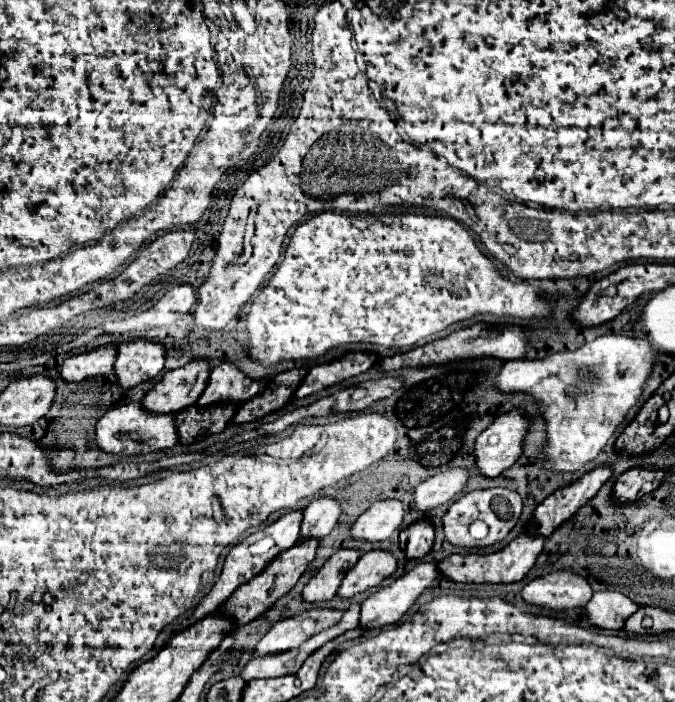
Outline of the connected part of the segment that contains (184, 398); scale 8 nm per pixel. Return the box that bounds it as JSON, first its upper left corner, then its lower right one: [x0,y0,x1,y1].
[143,358,211,412]

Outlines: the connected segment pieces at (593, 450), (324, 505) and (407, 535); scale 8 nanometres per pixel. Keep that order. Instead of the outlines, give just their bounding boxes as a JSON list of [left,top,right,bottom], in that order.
[[497,334,655,472],[301,496,341,538],[399,514,435,558]]

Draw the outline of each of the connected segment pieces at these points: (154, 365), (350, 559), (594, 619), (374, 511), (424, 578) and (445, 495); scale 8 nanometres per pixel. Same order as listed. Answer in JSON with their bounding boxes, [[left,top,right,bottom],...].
[[115,340,167,388],[303,548,361,602],[585,590,639,630],[351,498,405,542],[361,562,441,628],[415,468,467,512]]

